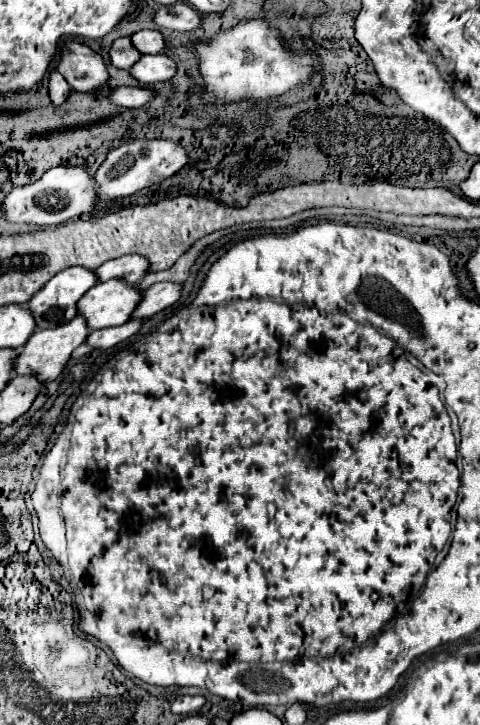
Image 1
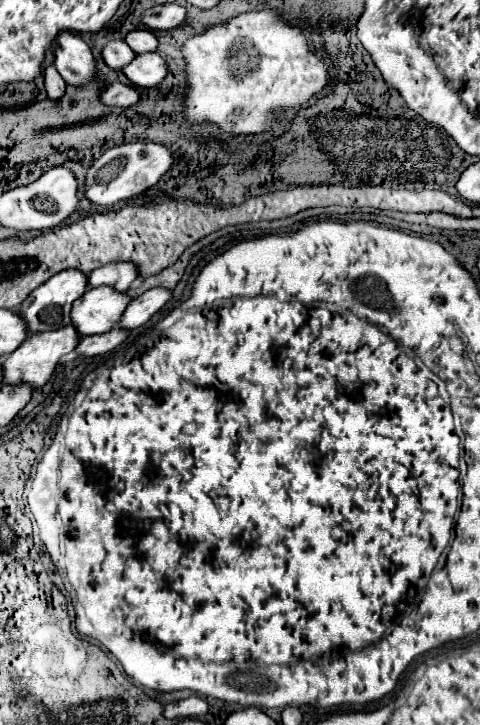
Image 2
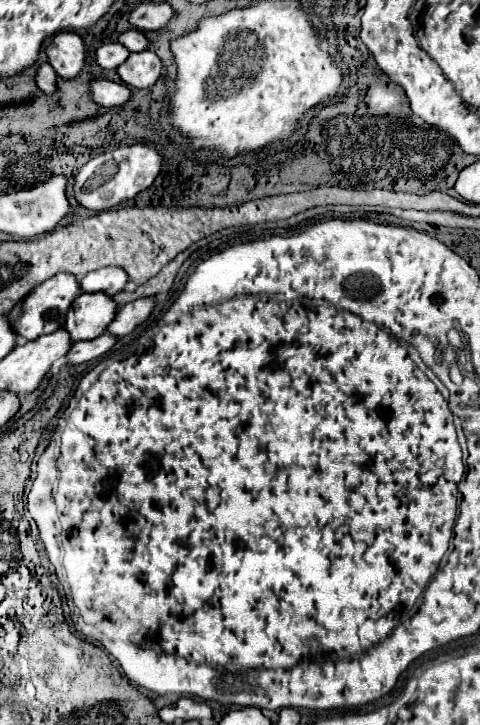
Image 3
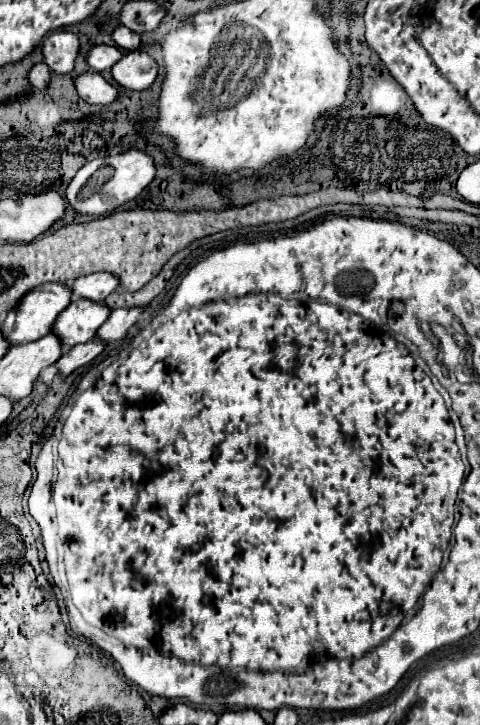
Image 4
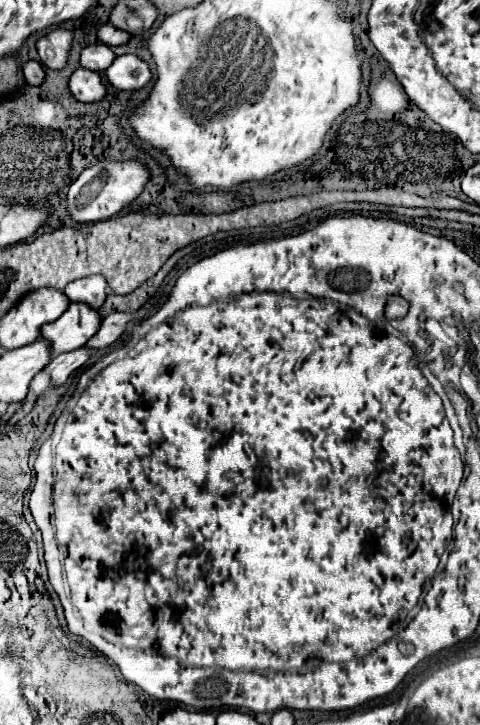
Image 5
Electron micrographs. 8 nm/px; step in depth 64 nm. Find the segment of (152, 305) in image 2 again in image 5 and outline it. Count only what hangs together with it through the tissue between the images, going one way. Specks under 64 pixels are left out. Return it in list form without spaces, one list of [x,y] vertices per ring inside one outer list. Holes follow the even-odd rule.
[[[114,312],[112,316],[106,316],[100,324],[100,330],[88,340],[88,346],[94,350],[110,346],[112,342],[116,342],[120,338],[120,334],[124,332],[130,318],[132,318],[132,314],[126,314],[126,312]]]

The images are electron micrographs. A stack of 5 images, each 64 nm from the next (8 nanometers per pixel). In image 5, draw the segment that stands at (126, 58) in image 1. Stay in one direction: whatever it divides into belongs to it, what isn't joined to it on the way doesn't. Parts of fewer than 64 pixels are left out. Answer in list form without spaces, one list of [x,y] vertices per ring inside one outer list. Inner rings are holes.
[[[94,44],[94,46],[86,46],[80,54],[80,64],[88,70],[94,70],[94,72],[102,72],[106,70],[112,60],[116,58],[116,54],[112,52],[110,46],[106,44]]]

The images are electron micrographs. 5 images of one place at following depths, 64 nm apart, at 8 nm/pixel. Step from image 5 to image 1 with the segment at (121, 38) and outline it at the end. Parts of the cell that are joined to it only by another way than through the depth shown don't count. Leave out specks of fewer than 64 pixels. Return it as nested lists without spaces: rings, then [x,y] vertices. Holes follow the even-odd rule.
[[[140,30],[132,34],[132,44],[142,54],[162,54],[166,50],[164,36],[158,30]]]

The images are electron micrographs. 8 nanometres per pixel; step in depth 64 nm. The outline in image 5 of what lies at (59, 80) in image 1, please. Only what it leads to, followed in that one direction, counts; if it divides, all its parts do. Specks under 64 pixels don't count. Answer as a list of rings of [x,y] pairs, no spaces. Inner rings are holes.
[[[26,62],[24,64],[24,76],[26,76],[26,82],[30,86],[40,86],[46,78],[46,72],[44,72],[44,66],[40,62]]]

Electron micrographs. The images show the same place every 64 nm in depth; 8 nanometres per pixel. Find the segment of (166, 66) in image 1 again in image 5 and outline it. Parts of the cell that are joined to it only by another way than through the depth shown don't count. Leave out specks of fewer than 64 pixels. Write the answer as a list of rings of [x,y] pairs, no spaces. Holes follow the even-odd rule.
[[[134,54],[118,56],[106,70],[106,76],[110,84],[120,90],[140,90],[152,80],[150,66]]]

